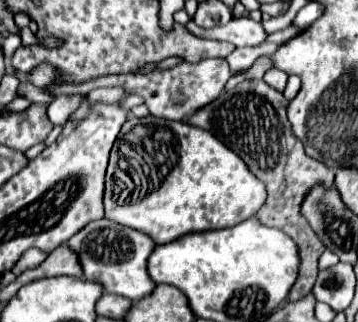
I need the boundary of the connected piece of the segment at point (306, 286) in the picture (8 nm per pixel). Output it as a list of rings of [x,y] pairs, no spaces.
[[[245,80],[235,90],[223,92],[219,98],[215,98],[215,102],[209,102],[207,106],[203,106],[203,110],[197,110],[189,118],[189,124],[217,136],[239,158],[243,158],[247,168],[267,186],[267,202],[257,212],[257,218],[265,226],[283,230],[299,246],[299,278],[289,292],[289,300],[297,300],[311,292],[317,274],[317,260],[325,250],[323,242],[311,230],[307,220],[299,214],[299,206],[305,194],[315,184],[325,184],[327,188],[331,188],[335,174],[327,166],[305,154],[303,144],[295,138],[287,120],[287,104],[289,100],[285,100],[279,90],[267,86],[263,80]]]

